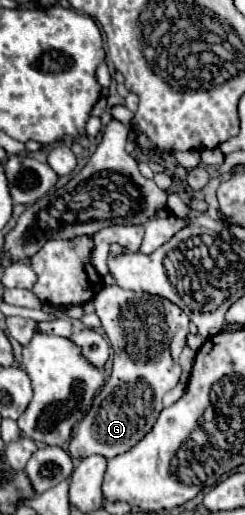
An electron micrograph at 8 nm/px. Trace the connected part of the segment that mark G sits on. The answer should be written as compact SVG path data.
M111 285L95 295L95 313L113 347L113 373L95 397L87 415L75 425L69 441L73 459L103 455L107 459L129 451L155 425L163 395L179 383L179 355L187 345L189 317L165 297L135 293Z

